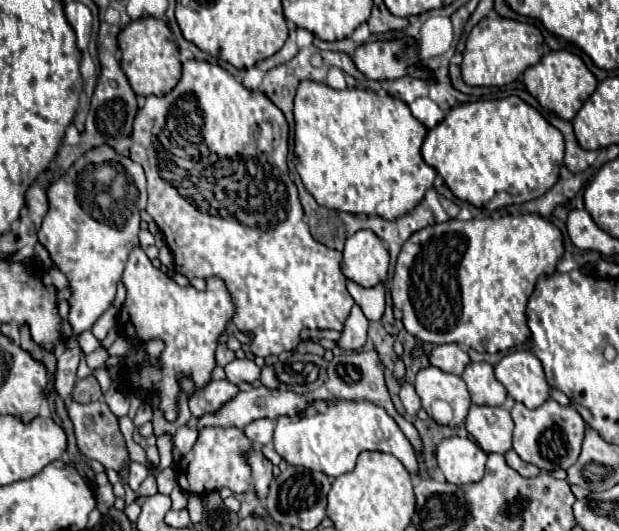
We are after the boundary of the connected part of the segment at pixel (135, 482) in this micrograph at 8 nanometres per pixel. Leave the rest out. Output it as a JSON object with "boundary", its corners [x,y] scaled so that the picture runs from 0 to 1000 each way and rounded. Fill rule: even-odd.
{"boundary":[[[210,872],[210,917],[220,925],[226,917],[226,910],[236,902],[239,883],[226,872]]]}

